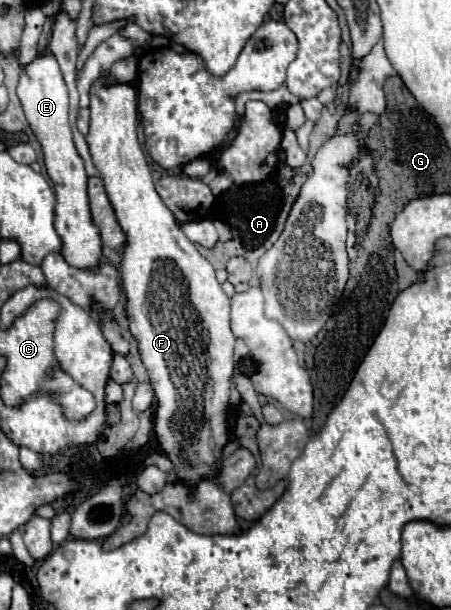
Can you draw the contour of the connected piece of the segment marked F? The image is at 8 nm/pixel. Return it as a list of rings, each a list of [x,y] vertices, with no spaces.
[[[106,72],[92,84],[90,132],[86,140],[128,242],[122,256],[122,290],[128,298],[126,310],[130,316],[130,330],[138,340],[140,356],[150,372],[150,382],[158,400],[154,434],[160,450],[176,464],[170,478],[194,486],[206,474],[218,472],[216,458],[230,436],[230,376],[234,370],[232,352],[236,342],[230,330],[230,298],[222,292],[212,264],[198,254],[196,246],[186,238],[180,226],[176,226],[172,212],[154,190],[148,162],[138,144],[138,98],[130,84],[108,84]]]

